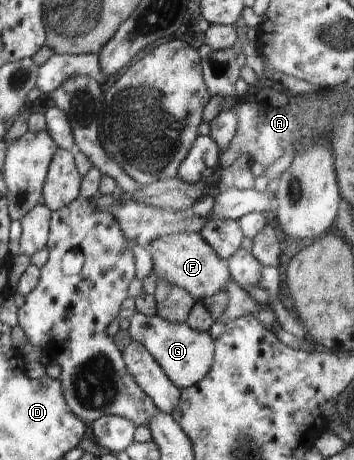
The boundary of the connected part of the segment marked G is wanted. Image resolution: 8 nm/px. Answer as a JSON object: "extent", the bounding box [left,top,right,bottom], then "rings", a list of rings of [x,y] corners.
{"extent":[129,313,215,389],"rings":[[[135,313],[130,318],[129,334],[133,341],[141,343],[153,356],[153,359],[161,366],[170,382],[177,388],[185,389],[197,385],[211,369],[214,360],[215,342],[210,332],[199,332],[189,328],[186,322],[183,324],[171,324],[158,315],[151,317]]]}

